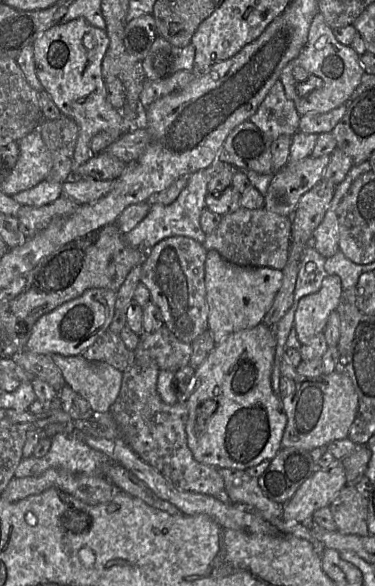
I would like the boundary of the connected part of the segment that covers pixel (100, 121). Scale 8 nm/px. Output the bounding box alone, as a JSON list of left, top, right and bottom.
[33,18,124,174]

